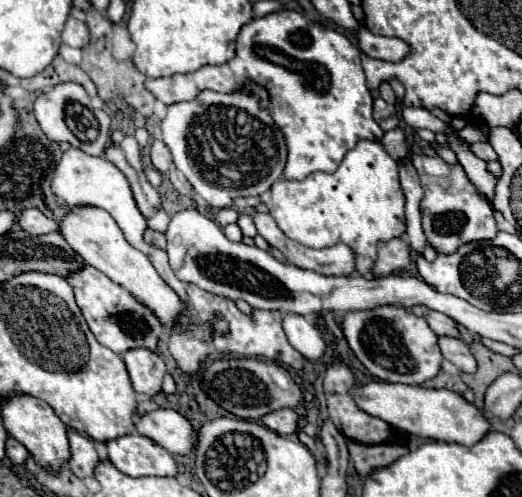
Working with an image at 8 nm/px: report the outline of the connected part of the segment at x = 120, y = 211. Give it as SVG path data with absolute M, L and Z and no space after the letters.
M69 148L69 150L61 156L61 160L59 160L57 168L55 168L55 176L53 176L51 188L53 188L53 192L63 200L63 206L65 206L65 208L73 208L73 206L77 206L77 204L91 204L91 206L99 206L99 208L107 210L107 212L113 216L113 220L119 224L119 228L121 228L121 232L125 234L127 242L129 242L131 246L135 246L137 250L149 254L149 260L151 260L151 264L155 266L155 270L159 272L159 276L161 276L161 278L167 282L167 286L171 286L171 288L177 292L177 296L187 304L185 284L183 284L183 282L175 276L175 272L171 270L171 266L169 266L169 262L167 262L167 254L165 254L163 250L153 248L153 246L149 246L147 242L143 242L143 230L147 228L147 220L145 220L145 216L139 212L139 208L137 208L137 204L135 204L135 200L133 200L129 182L127 182L127 178L123 176L123 172L121 172L119 168L115 168L115 166L113 166L109 160L105 160L105 158L95 158L95 156L85 154L85 152L79 150L79 148Z

